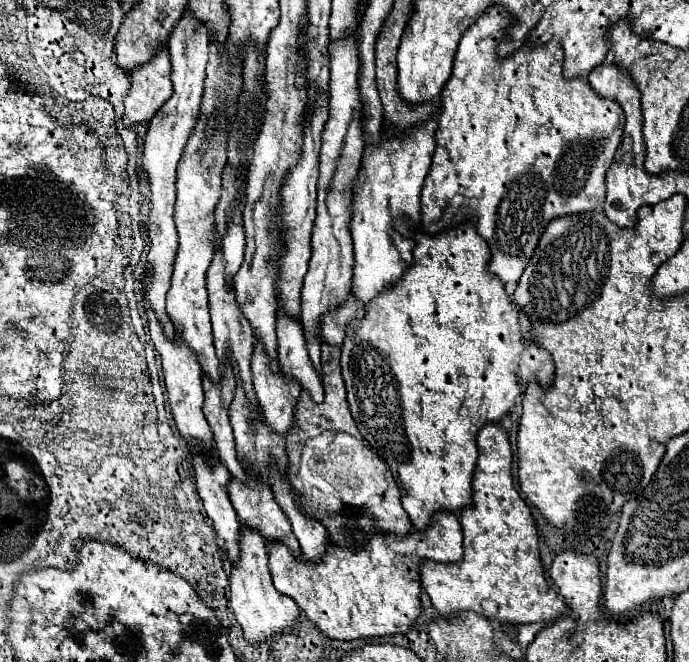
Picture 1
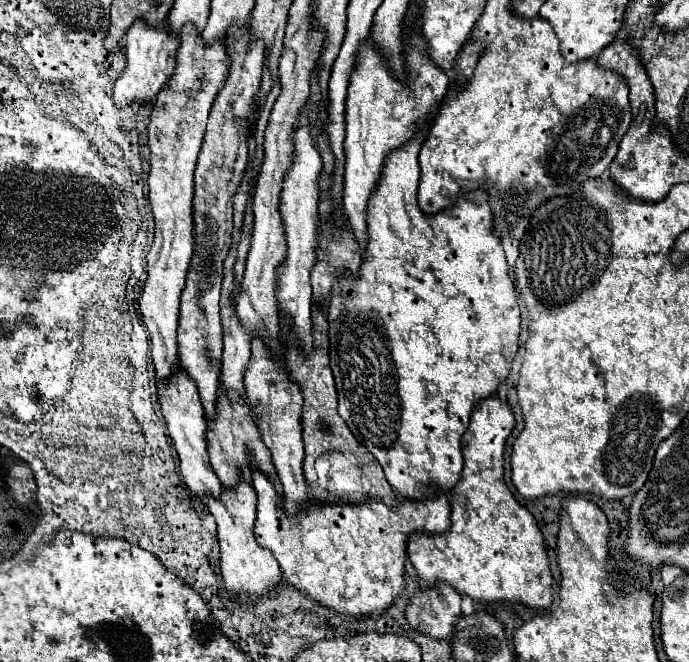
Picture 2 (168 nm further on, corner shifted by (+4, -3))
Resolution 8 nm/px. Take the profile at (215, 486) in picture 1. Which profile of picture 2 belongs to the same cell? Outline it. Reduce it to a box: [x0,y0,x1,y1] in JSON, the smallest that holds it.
[158,373,222,503]

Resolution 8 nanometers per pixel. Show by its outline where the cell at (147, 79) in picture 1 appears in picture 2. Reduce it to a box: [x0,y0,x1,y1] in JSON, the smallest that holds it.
[114,21,180,109]

